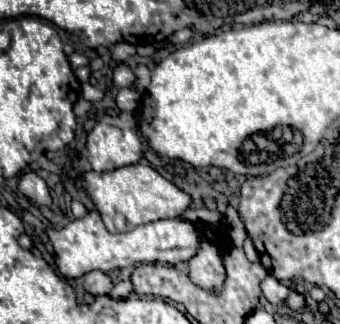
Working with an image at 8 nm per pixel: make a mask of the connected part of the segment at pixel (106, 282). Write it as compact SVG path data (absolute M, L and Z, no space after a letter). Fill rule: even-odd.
M89 272L89 276L85 276L85 282L83 282L83 288L87 294L91 296L103 296L103 294L109 294L111 288L113 288L113 282L107 274L103 272Z

